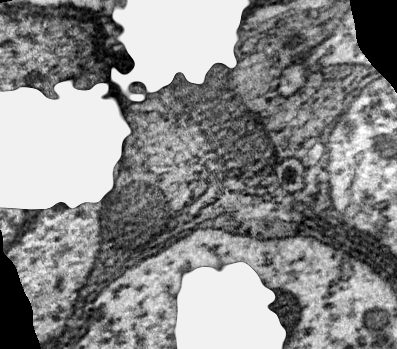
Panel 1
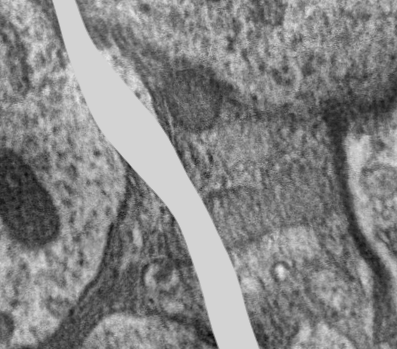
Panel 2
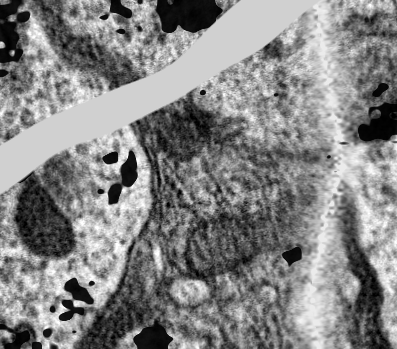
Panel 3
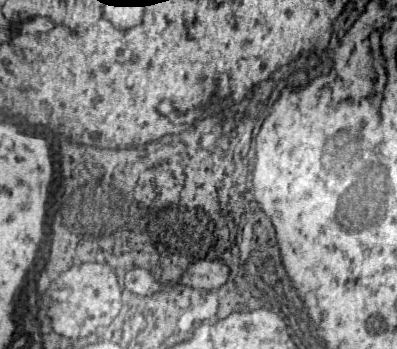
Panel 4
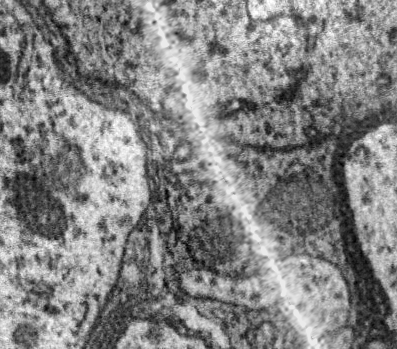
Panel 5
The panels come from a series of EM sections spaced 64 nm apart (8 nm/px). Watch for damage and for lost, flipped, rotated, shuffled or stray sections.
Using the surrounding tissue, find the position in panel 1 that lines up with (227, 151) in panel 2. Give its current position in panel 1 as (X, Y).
(179, 165)

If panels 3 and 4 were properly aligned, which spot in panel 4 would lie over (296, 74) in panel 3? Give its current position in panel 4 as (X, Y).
(111, 52)

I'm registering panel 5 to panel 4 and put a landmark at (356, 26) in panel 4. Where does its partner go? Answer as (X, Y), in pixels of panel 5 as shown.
(45, 34)

